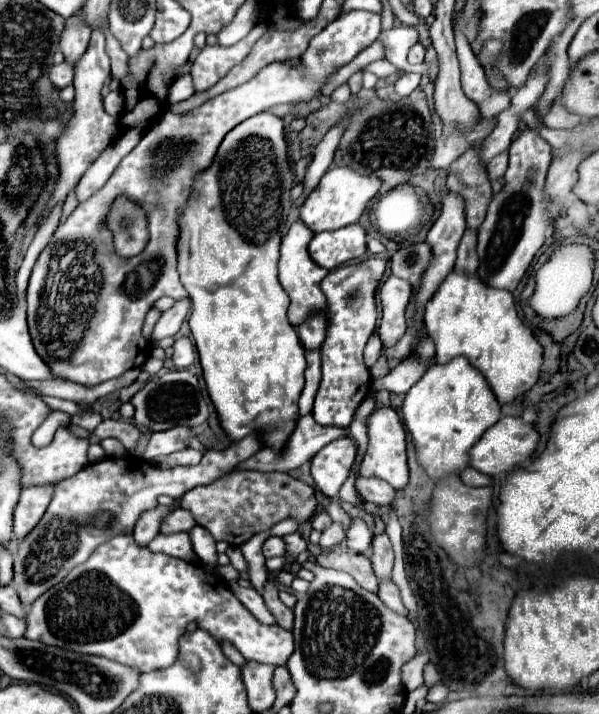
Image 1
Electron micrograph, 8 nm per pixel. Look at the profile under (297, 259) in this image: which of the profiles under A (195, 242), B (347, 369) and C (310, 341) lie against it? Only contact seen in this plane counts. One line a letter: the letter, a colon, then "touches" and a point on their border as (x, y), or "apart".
A: touches (280, 283)
B: touches (324, 293)
C: touches (311, 315)

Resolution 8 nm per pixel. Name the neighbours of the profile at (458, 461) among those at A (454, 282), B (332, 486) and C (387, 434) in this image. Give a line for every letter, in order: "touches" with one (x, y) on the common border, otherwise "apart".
A: touches (477, 370)
B: apart
C: touches (405, 429)

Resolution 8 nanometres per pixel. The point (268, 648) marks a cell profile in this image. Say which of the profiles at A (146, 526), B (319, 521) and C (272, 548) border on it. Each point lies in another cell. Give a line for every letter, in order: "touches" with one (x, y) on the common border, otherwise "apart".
A: touches (136, 542)
B: apart
C: apart

